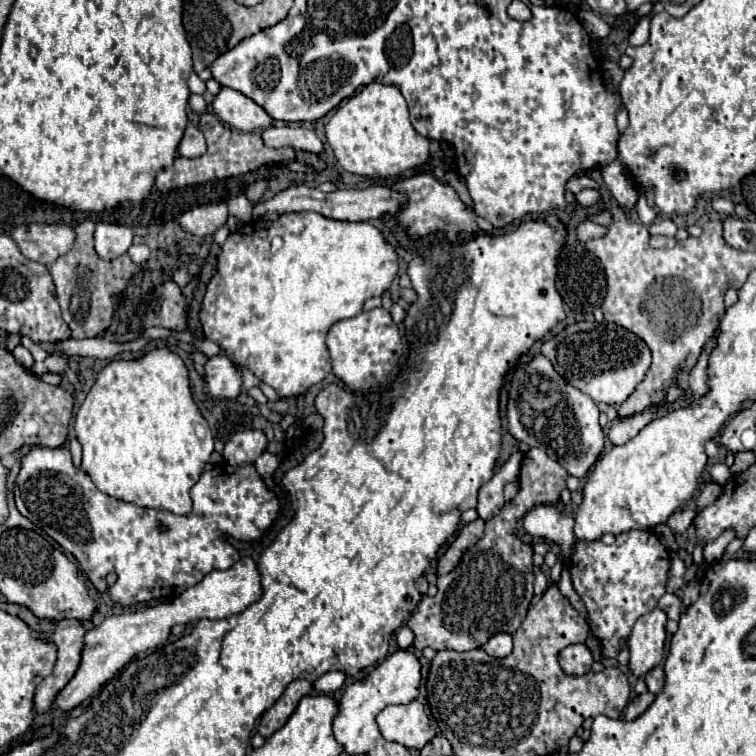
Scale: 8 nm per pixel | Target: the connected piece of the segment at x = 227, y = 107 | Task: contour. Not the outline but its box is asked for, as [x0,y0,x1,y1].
[213,87,273,131]

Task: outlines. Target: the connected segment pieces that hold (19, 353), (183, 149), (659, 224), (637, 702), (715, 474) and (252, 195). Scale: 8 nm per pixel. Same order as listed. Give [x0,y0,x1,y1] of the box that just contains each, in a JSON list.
[[13,345,33,369],[179,123,207,159],[649,219,677,237],[625,691,655,721],[709,463,731,487],[245,181,267,203]]

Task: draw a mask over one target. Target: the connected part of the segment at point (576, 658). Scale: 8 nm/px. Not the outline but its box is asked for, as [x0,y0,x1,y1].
[559,643,593,675]

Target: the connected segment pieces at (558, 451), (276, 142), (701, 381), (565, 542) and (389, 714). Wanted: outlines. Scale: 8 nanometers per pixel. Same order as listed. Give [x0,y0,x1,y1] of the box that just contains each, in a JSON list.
[[507,355,605,479],[261,125,323,153],[689,339,715,397],[523,505,575,561],[377,701,437,749]]

